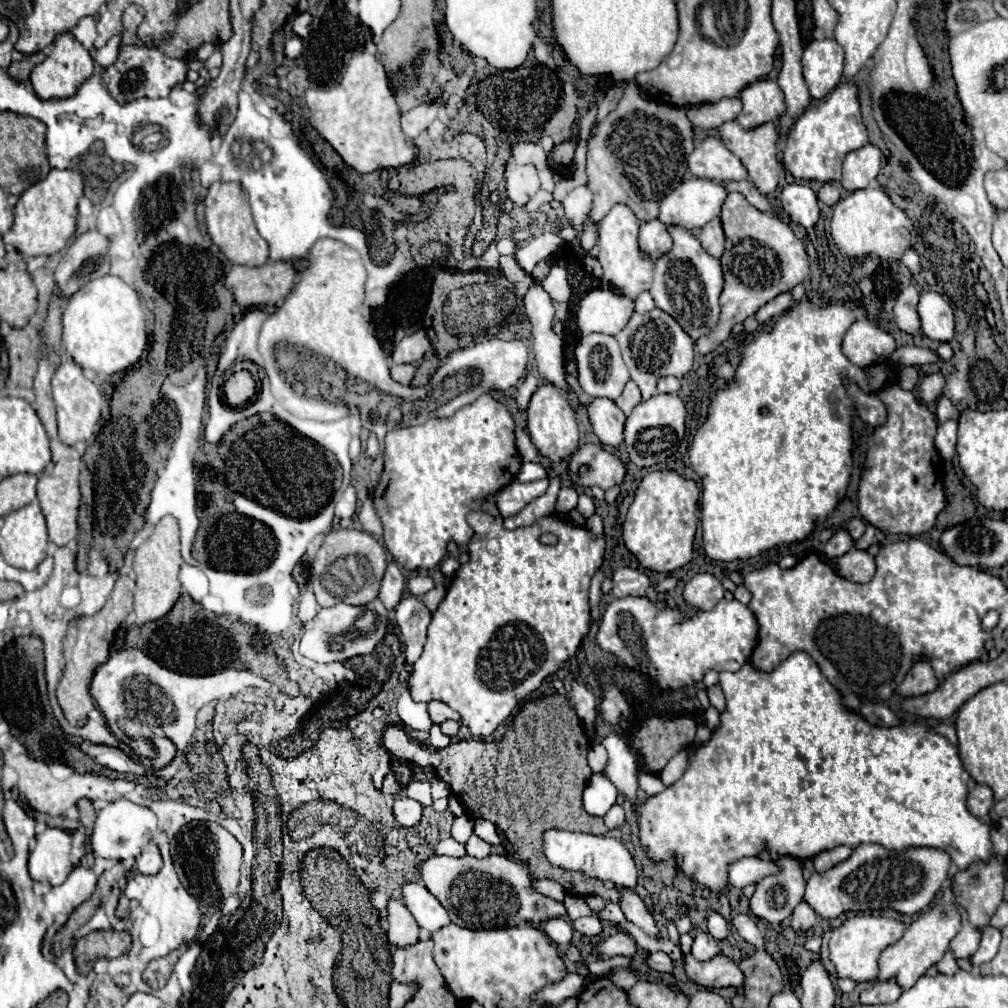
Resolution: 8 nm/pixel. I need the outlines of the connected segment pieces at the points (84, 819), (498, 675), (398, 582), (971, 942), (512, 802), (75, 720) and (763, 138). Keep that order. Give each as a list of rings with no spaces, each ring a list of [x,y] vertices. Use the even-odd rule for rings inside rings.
[[[80,800],[78,802],[78,810],[80,810],[80,824],[86,828],[86,832],[90,834],[92,832],[92,826],[94,826],[94,820],[96,820],[96,810],[92,808],[92,802],[90,800]]]
[[[470,510],[466,520],[474,530],[468,544],[470,560],[456,570],[446,598],[432,614],[424,652],[414,664],[408,684],[416,702],[442,700],[460,712],[460,718],[470,728],[472,736],[490,736],[548,674],[554,674],[566,660],[576,656],[590,626],[588,588],[602,564],[606,538],[596,538],[588,528],[552,514],[542,516],[532,526],[514,530],[502,526],[504,518],[500,514],[494,516],[484,510]],[[544,532],[556,534],[558,544],[540,544]]]
[[[390,562],[388,568],[386,568],[386,574],[382,578],[382,588],[380,588],[380,602],[388,608],[388,610],[394,610],[396,604],[400,602],[402,598],[402,592],[406,588],[406,578],[402,576],[400,572],[400,566],[396,562]]]
[[[958,908],[958,910],[960,910],[960,914],[962,914],[962,928],[960,928],[960,932],[954,936],[954,940],[950,942],[950,950],[954,952],[956,958],[970,958],[970,956],[976,952],[978,944],[980,944],[982,932],[980,932],[980,930],[974,930],[974,928],[970,926],[968,914],[966,914],[964,908]]]
[[[554,692],[526,702],[498,742],[460,740],[442,750],[426,752],[426,746],[410,738],[402,726],[388,726],[382,742],[386,750],[400,760],[422,768],[434,766],[438,778],[464,802],[466,812],[472,818],[490,820],[506,834],[518,860],[528,866],[534,878],[554,880],[570,896],[596,894],[604,900],[620,900],[616,888],[608,890],[600,880],[592,880],[582,872],[554,868],[542,850],[542,832],[548,828],[596,836],[606,836],[608,832],[602,818],[590,816],[582,808],[582,790],[592,776],[586,762],[590,740],[566,696]]]
[[[120,576],[116,580],[114,592],[112,592],[108,604],[100,612],[96,612],[90,618],[88,616],[76,618],[70,624],[70,630],[68,630],[66,640],[64,640],[66,670],[64,670],[64,676],[56,688],[56,696],[58,696],[58,704],[60,704],[66,720],[72,726],[86,724],[88,712],[94,708],[94,700],[90,696],[90,682],[92,682],[94,670],[108,660],[108,648],[110,648],[110,640],[112,640],[116,628],[132,612],[132,590],[134,590],[134,580],[130,576]]]
[[[732,120],[732,122],[722,124],[718,132],[720,132],[720,138],[724,140],[724,144],[728,146],[728,150],[732,154],[736,154],[742,160],[742,164],[746,166],[748,176],[754,182],[754,186],[762,194],[774,192],[776,186],[778,186],[778,180],[782,176],[782,164],[778,160],[778,132],[776,132],[776,124],[774,122],[768,122],[768,124],[762,124],[762,126],[754,128],[754,130],[742,130]]]

